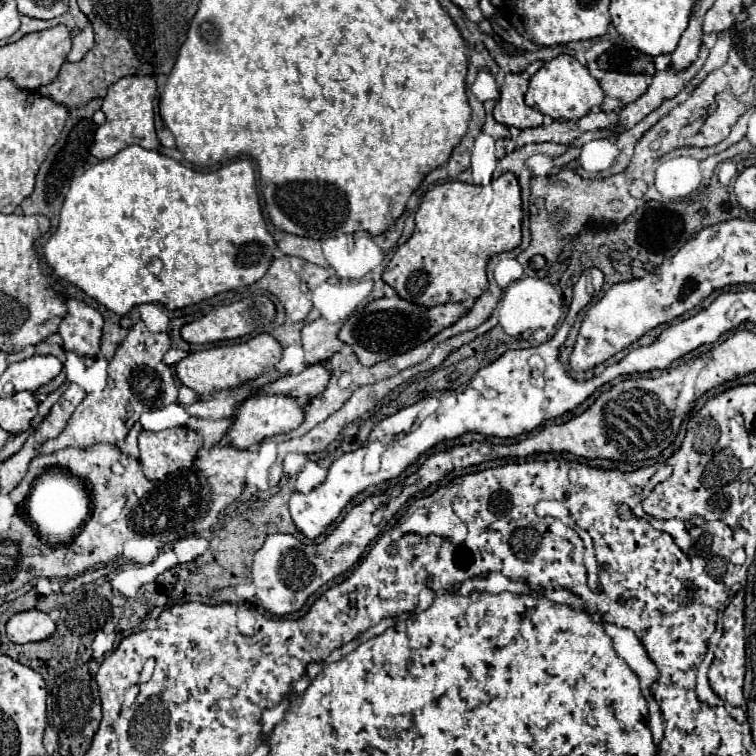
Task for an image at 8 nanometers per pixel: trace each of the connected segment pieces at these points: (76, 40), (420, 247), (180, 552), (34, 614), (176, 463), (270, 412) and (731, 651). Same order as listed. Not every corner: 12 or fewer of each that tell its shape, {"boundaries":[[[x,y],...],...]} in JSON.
{"boundaries":[[[88,23],[72,37],[68,61],[80,61],[92,47],[94,35]],[[514,173],[446,181],[384,283],[424,307],[474,301],[522,241]],[[186,537],[176,541],[178,563],[194,561],[206,549],[208,539]],[[42,611],[16,613],[6,623],[12,643],[52,637],[56,625]],[[188,427],[142,431],[144,475],[188,469],[202,439]],[[298,397],[246,399],[226,439],[248,449],[304,421]],[[745,591],[724,610],[708,679],[726,703],[746,709]]]}

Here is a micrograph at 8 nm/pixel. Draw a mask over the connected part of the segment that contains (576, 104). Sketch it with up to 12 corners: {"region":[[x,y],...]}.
{"region":[[572,55],[546,61],[526,105],[576,121],[604,91]]}

